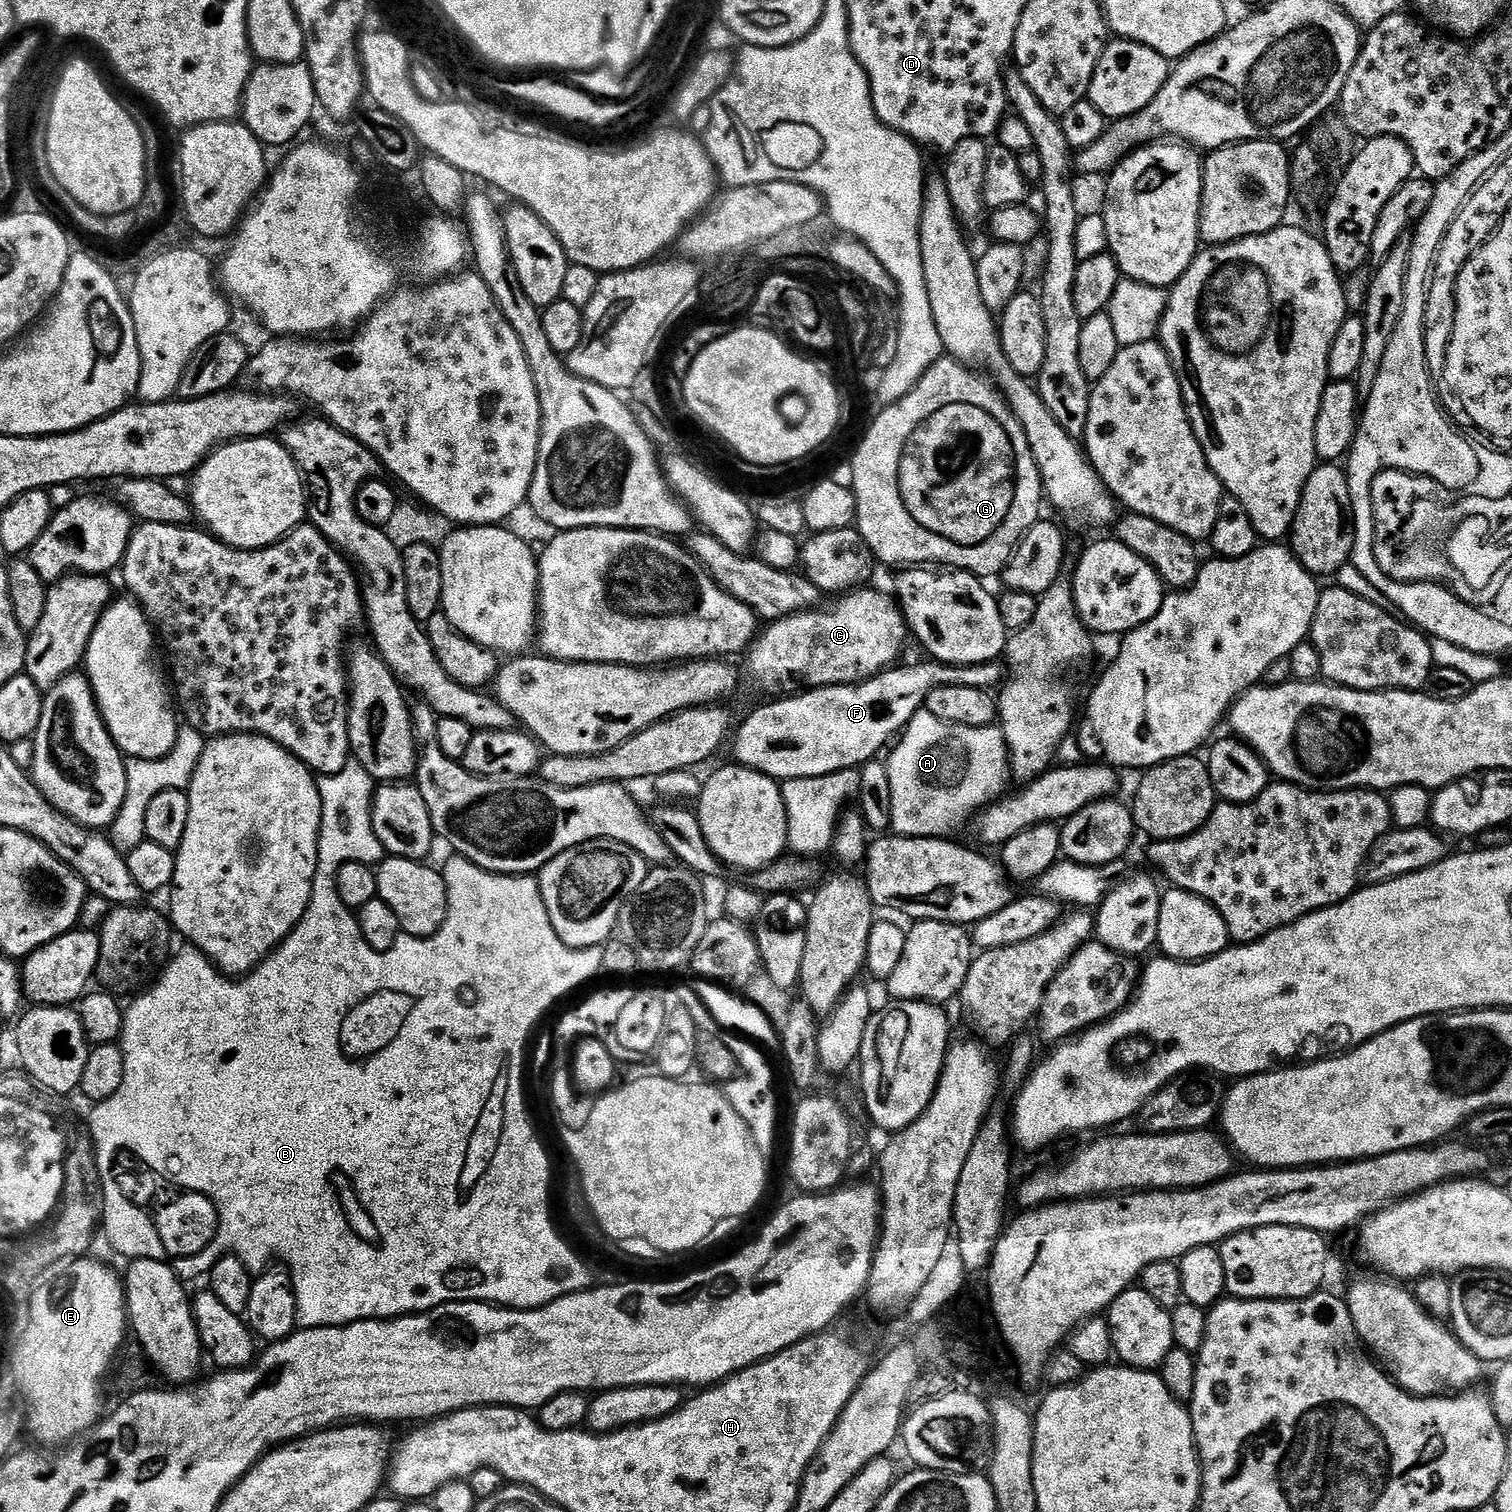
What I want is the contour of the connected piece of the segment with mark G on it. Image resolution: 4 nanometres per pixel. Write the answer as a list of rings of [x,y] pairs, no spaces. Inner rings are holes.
[[[976,412],[976,418],[974,418],[976,426],[964,426],[964,428],[960,428],[960,432],[958,432],[958,428],[950,426],[950,422],[952,422],[950,418],[932,418],[932,420],[934,422],[928,422],[930,426],[934,426],[934,430],[932,428],[928,430],[930,438],[926,440],[926,430],[922,428],[920,434],[912,440],[908,452],[902,452],[902,456],[906,456],[904,464],[902,464],[902,490],[904,490],[904,498],[908,502],[908,506],[904,506],[904,510],[908,516],[914,516],[914,520],[920,520],[928,528],[942,532],[946,536],[952,536],[952,544],[960,544],[962,550],[970,550],[970,548],[976,550],[976,548],[984,546],[986,540],[992,538],[1002,528],[1006,518],[1010,516],[1010,510],[1012,510],[1014,500],[1016,500],[1018,476],[1020,476],[1018,474],[1018,458],[1020,458],[1018,448],[1010,446],[1010,434],[1007,427],[998,423],[990,412]],[[942,432],[946,432],[944,436],[958,432],[958,438],[960,438],[958,442],[960,442],[962,452],[964,452],[962,460],[972,460],[972,462],[962,462],[962,464],[970,464],[970,468],[964,468],[964,472],[954,480],[952,478],[940,478],[940,464],[934,464],[936,454],[940,452],[942,446],[956,446],[956,442],[950,442],[948,438],[942,440]]]

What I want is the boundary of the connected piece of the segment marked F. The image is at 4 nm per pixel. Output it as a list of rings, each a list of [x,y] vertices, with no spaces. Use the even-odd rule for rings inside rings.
[[[931,658],[925,661],[925,664],[908,664],[905,668],[893,666],[879,672],[874,678],[864,680],[861,684],[839,684],[829,688],[814,688],[787,698],[776,698],[771,702],[764,702],[768,704],[754,709],[745,718],[744,725],[740,729],[739,727],[735,729],[734,739],[731,741],[731,744],[733,743],[731,759],[740,767],[766,774],[777,782],[818,778],[835,772],[846,772],[857,766],[863,766],[867,760],[877,759],[881,755],[880,751],[883,750],[884,743],[903,733],[908,723],[914,718],[914,714],[924,708],[926,698],[934,690],[938,690],[938,686],[974,686],[992,690],[1006,676],[1005,665],[995,660],[985,664],[942,664],[939,660]]]

